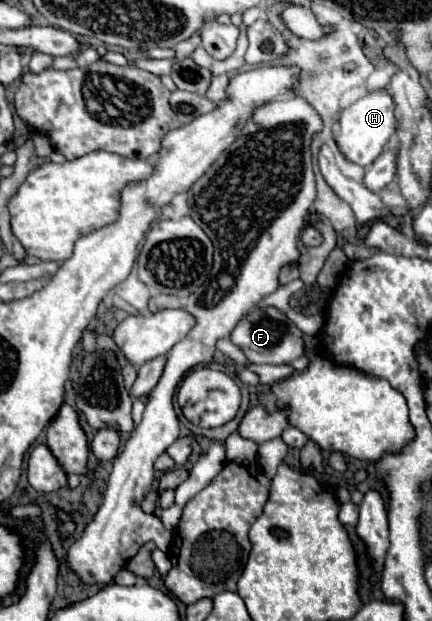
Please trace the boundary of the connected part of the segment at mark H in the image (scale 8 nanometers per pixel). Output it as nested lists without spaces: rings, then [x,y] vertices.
[[[371,91],[365,97],[361,97],[359,101],[355,101],[353,105],[349,105],[347,109],[343,109],[339,115],[339,123],[341,123],[341,131],[335,137],[339,151],[351,163],[367,167],[381,155],[385,143],[395,133],[395,125],[397,125],[395,103],[393,103],[391,95],[387,95],[383,91]]]

